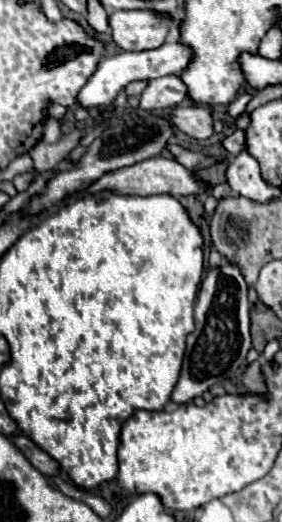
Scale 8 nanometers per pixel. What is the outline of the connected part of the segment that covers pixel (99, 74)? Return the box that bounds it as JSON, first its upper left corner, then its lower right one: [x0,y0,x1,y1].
[77,42,193,108]

